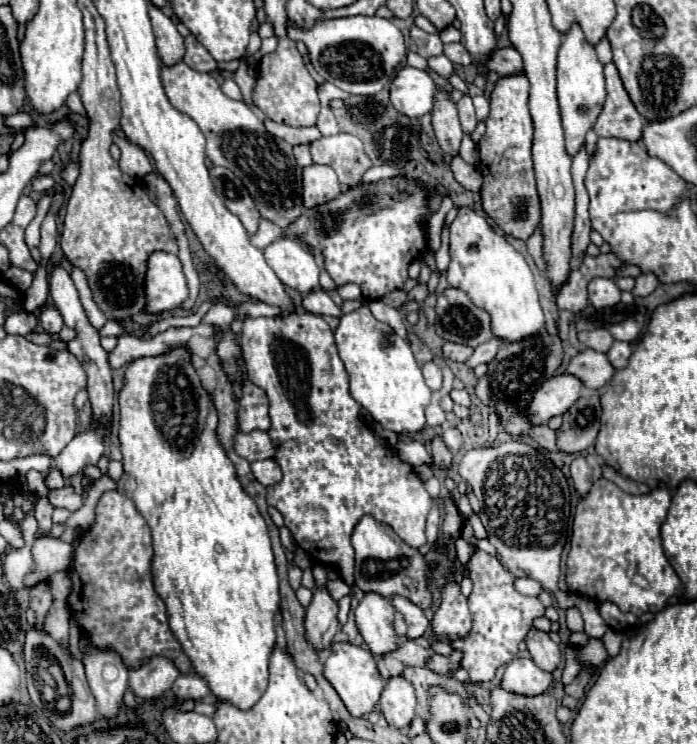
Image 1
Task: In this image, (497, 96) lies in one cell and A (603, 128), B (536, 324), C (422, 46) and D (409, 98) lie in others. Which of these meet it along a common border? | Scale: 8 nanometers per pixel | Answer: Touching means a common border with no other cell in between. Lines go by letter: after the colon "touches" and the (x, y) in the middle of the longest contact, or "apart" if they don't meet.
A: apart
B: touches (496, 228)
C: apart
D: apart

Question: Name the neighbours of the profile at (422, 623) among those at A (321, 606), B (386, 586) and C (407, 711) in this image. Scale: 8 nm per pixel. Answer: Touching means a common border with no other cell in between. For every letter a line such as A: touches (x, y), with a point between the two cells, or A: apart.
A: apart
B: touches (408, 600)
C: apart

